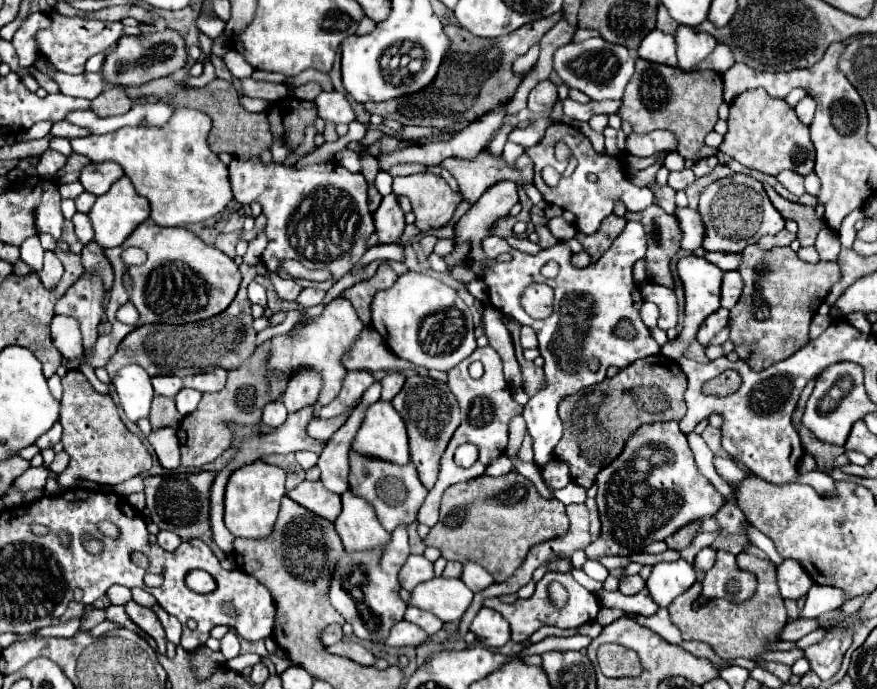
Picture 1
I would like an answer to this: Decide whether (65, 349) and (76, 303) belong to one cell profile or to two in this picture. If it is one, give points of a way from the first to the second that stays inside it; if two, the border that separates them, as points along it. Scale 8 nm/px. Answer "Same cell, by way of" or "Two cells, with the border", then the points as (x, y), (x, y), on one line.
Two cells, with the border (55, 315), (75, 316), (76, 318), (80, 319), (82, 331), (82, 345), (83, 349), (85, 350), (84, 354)

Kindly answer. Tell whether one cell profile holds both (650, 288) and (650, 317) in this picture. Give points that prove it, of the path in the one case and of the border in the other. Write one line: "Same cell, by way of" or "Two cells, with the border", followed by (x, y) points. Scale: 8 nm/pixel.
Two cells, with the border (645, 301), (653, 302), (659, 308), (659, 320), (657, 325)

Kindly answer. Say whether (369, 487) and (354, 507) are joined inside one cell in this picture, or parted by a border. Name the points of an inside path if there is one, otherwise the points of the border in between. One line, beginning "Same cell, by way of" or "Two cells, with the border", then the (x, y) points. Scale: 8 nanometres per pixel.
Two cells, with the border (349, 491), (352, 491), (356, 496), (368, 502), (376, 513), (377, 521), (391, 533)

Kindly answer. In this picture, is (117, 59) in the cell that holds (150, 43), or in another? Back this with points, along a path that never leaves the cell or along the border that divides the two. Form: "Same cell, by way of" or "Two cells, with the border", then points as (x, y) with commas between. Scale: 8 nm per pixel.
Same cell, by way of (134, 55)

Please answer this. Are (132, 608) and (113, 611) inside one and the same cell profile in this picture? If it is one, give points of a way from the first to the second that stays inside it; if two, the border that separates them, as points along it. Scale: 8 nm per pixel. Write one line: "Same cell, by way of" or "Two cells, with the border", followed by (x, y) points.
Two cells, with the border (125, 606), (128, 616), (130, 616), (130, 618), (142, 630), (144, 630), (146, 634), (149, 634), (152, 638), (154, 638), (157, 644), (156, 649)

